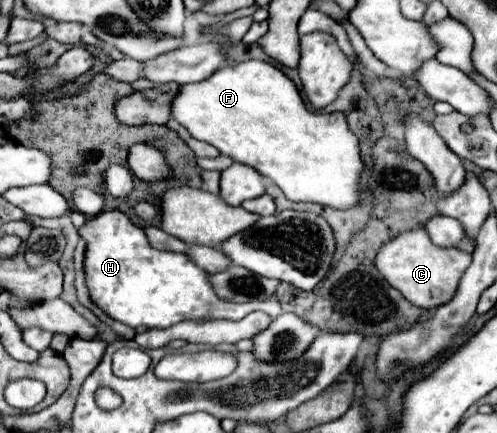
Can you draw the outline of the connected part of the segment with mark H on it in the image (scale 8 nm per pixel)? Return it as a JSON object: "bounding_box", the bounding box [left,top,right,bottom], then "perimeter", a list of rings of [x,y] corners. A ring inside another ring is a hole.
{"bounding_box":[80,211,282,327],"perimeter":[[[108,211],[90,219],[80,237],[88,243],[86,251],[86,283],[92,301],[112,319],[130,327],[170,327],[182,319],[242,319],[252,311],[264,311],[276,319],[282,309],[276,297],[258,303],[230,303],[216,297],[208,285],[208,273],[192,263],[184,253],[158,251],[148,243],[146,233],[136,227],[124,213]]]}

